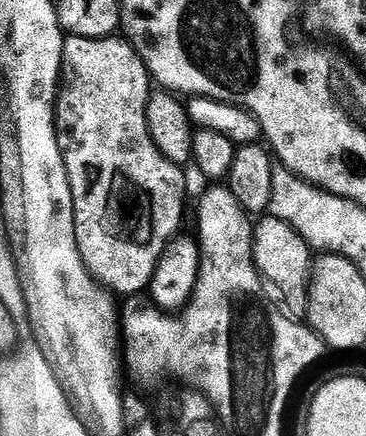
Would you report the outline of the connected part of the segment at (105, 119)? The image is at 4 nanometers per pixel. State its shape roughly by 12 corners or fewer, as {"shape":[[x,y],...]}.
{"shape":[[123,36],[64,42],[56,138],[76,242],[140,295],[185,170],[148,133]]}

